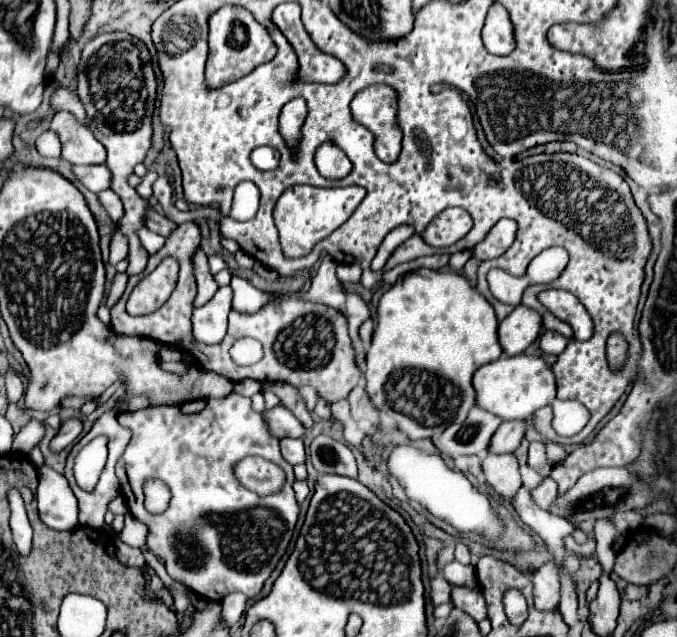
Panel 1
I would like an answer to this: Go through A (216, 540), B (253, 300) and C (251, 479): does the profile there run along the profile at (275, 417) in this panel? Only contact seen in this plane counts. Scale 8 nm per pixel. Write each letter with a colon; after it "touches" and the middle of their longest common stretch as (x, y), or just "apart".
A: touches (268, 428)
B: apart
C: apart

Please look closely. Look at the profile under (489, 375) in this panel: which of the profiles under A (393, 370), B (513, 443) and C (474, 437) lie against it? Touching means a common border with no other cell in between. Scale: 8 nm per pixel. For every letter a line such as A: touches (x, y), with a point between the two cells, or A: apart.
A: touches (475, 371)
B: touches (513, 419)
C: touches (489, 412)

